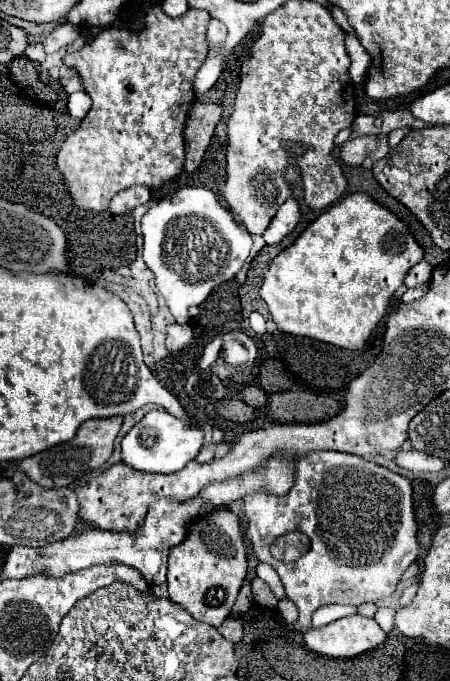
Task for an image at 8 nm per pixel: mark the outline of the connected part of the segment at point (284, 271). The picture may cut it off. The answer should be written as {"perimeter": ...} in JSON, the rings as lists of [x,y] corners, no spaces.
{"perimeter":[[[353,193],[323,211],[291,247],[283,249],[271,261],[263,279],[261,297],[281,331],[319,339],[343,349],[361,349],[387,313],[389,299],[403,285],[407,271],[421,259],[423,249],[411,235],[405,221],[367,193]]]}

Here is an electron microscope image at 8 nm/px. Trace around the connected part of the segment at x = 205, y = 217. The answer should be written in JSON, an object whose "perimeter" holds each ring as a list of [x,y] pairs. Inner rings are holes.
{"perimeter":[[[183,187],[175,195],[161,199],[143,215],[141,229],[143,259],[155,273],[157,289],[177,323],[189,323],[187,309],[201,305],[215,287],[239,273],[253,243],[249,231],[205,187]],[[203,239],[211,245],[199,245]]]}

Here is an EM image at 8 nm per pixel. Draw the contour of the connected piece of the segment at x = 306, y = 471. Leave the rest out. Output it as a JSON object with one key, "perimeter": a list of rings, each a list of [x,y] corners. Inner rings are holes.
{"perimeter":[[[311,451],[305,457],[293,461],[295,479],[287,495],[273,495],[265,491],[255,491],[245,495],[245,539],[251,543],[253,553],[259,561],[269,563],[285,587],[285,595],[297,605],[299,619],[297,623],[303,629],[311,625],[311,613],[329,603],[341,605],[361,605],[369,601],[383,599],[391,595],[401,581],[401,575],[409,565],[415,563],[419,555],[417,541],[417,521],[413,513],[413,489],[407,477],[397,475],[377,463],[367,461],[359,455],[337,453],[337,451]],[[289,531],[301,531],[311,539],[311,549],[297,561],[285,563],[271,557],[271,543]]]}

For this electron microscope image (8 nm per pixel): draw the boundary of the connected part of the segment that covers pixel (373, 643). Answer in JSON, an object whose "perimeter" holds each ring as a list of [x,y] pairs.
{"perimeter":[[[355,613],[321,629],[309,629],[305,633],[305,643],[309,649],[327,657],[355,657],[381,645],[385,637],[385,631],[373,617]]]}

